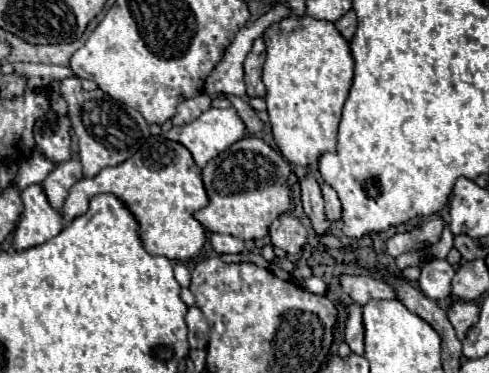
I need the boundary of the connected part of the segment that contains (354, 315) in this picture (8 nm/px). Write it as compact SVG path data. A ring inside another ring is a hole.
M352 303L348 307L348 321L346 321L346 343L358 355L364 353L364 325L362 325L362 309Z

